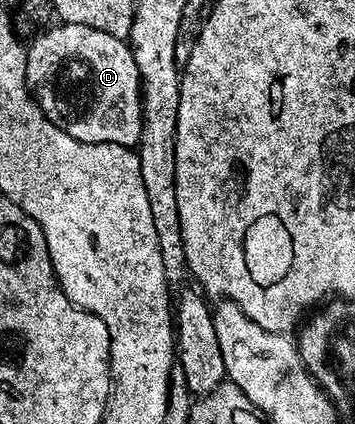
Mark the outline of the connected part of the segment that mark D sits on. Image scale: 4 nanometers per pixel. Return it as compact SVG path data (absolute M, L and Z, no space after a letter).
M55 23L39 31L26 49L26 85L34 101L51 122L64 130L64 134L72 134L72 138L80 142L123 146L122 104L134 104L140 82L141 76L129 43L86 25Z

